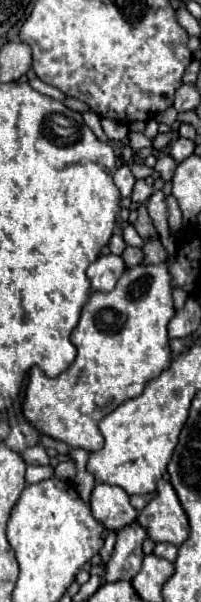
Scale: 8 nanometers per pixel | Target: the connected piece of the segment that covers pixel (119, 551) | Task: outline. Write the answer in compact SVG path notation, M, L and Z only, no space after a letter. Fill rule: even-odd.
M138 522L118 532L112 558L106 564L104 582L132 580L140 572L142 558L144 558L144 552L142 552L144 538L146 538L146 530Z

